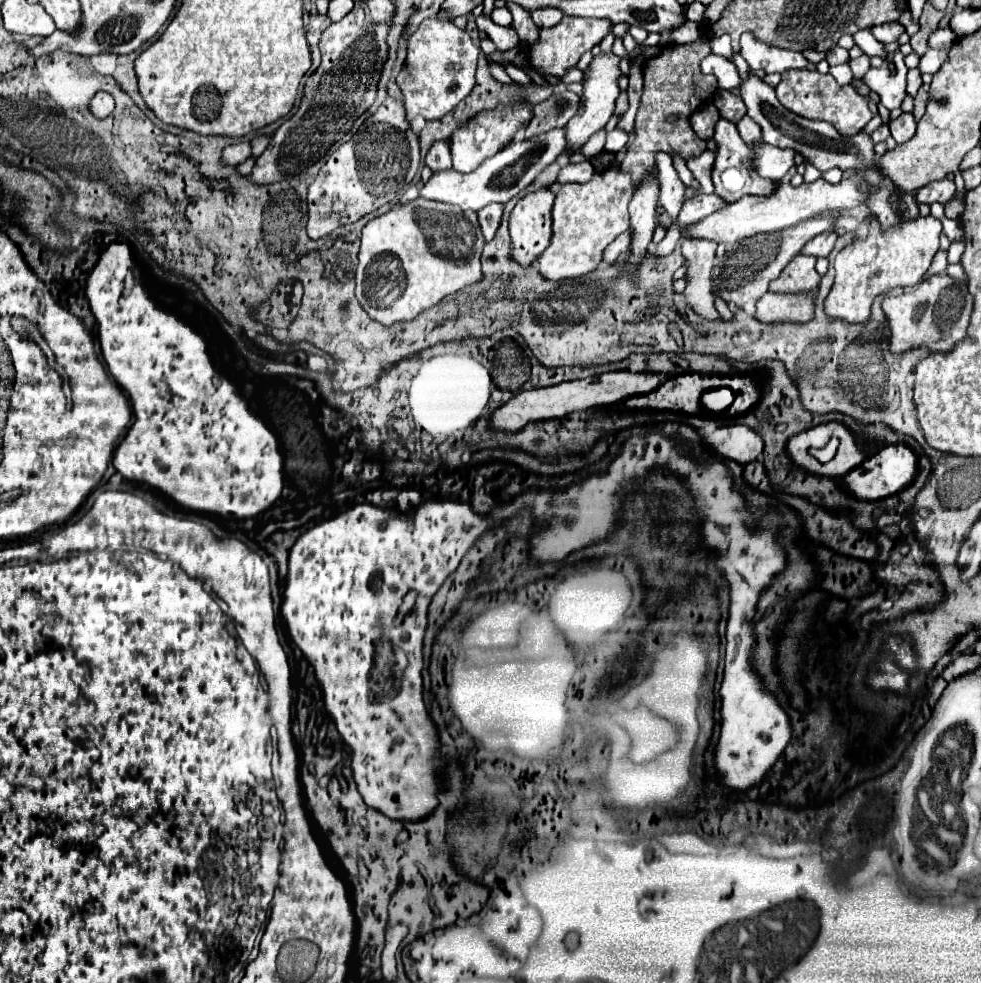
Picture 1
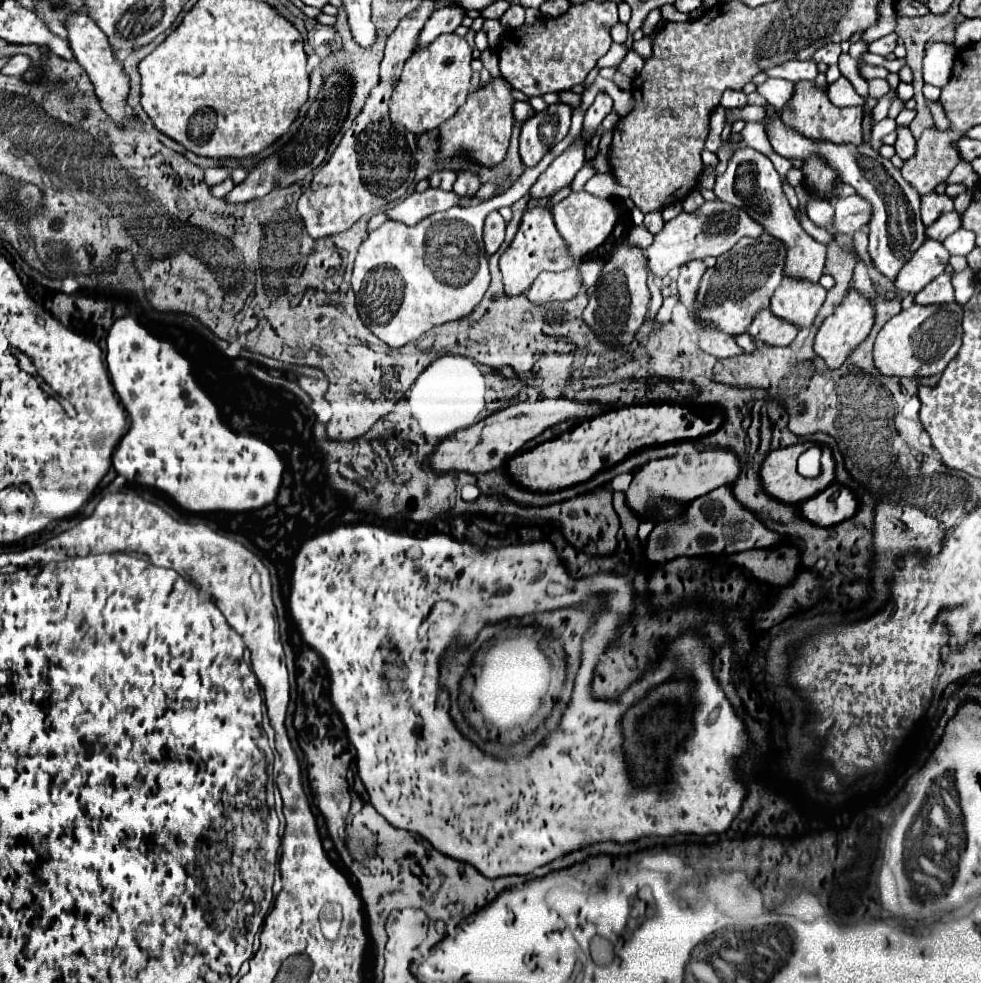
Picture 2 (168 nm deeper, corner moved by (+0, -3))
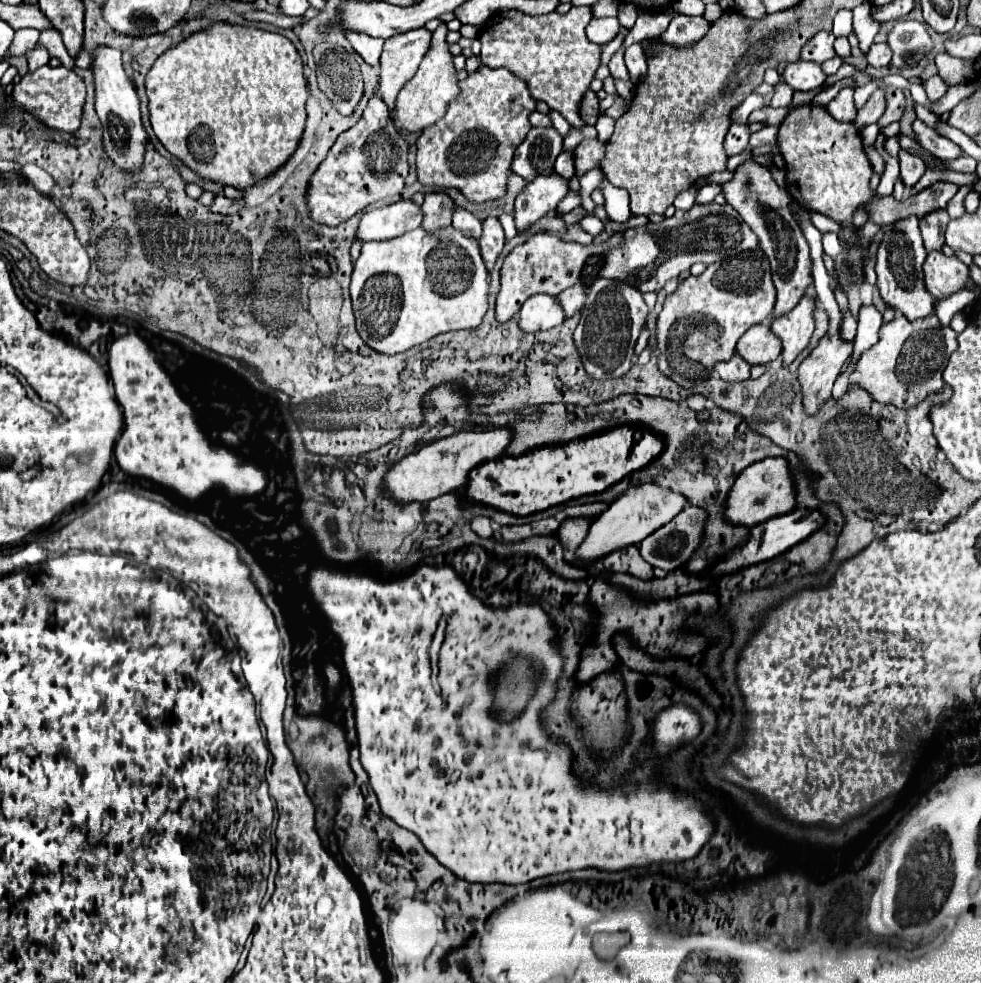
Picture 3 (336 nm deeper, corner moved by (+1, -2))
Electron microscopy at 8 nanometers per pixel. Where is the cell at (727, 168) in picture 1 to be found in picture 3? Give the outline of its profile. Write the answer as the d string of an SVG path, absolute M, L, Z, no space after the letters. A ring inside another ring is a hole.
M748 158L742 162L736 170L730 182L720 184L722 194L726 202L742 216L742 220L752 228L752 232L760 240L760 248L770 260L772 266L772 280L776 286L776 306L774 316L782 316L790 312L800 298L806 294L808 286L812 284L812 258L810 258L810 246L792 218L792 212L788 208L790 194L786 188L780 188L766 166L758 164L754 158Z

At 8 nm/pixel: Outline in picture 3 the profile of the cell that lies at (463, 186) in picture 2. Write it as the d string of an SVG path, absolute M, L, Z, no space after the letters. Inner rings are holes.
M454 206L454 218L452 218L452 224L458 228L458 230L462 230L464 234L468 234L468 236L474 236L476 240L480 238L480 230L482 230L482 222L476 218L476 216L472 216L464 206Z

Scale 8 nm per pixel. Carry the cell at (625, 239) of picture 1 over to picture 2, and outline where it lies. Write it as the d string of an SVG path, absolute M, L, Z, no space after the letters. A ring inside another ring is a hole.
M593 259L593 261L585 261L581 263L579 267L579 277L581 277L581 289L589 289L595 285L597 281L597 275L601 273L601 267L603 267L603 261L601 259Z

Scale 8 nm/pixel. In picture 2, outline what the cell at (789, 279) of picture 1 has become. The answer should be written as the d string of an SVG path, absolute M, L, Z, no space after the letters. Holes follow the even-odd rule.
M783 279L771 303L771 313L799 329L805 329L817 317L827 291L819 283L791 283Z

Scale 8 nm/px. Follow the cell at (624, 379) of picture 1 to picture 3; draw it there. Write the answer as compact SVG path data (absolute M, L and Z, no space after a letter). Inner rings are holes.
M498 426L492 430L480 430L480 432L460 430L448 438L438 438L436 442L430 442L418 452L412 452L400 462L396 462L388 470L384 484L388 486L392 498L396 498L398 502L412 502L412 500L428 502L446 492L464 488L468 482L468 474L476 466L504 456L512 440L514 440L514 430L510 426Z

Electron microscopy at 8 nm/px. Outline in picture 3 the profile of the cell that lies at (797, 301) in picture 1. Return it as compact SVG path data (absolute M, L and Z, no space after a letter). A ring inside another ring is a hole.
M770 324L752 326L736 344L736 352L748 364L766 364L780 356L780 338L772 334Z

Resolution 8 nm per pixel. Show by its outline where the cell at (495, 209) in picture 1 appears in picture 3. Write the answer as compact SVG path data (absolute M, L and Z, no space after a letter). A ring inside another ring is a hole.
M486 218L482 226L482 236L480 236L480 252L488 268L494 266L498 254L502 252L502 246L504 246L504 230L498 218Z

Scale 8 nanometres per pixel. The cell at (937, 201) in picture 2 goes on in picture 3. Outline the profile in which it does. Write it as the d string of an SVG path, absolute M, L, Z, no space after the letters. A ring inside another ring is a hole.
M934 210L934 214L926 214L920 220L922 240L926 250L942 250L944 244L944 230L948 224L948 212L946 210Z

